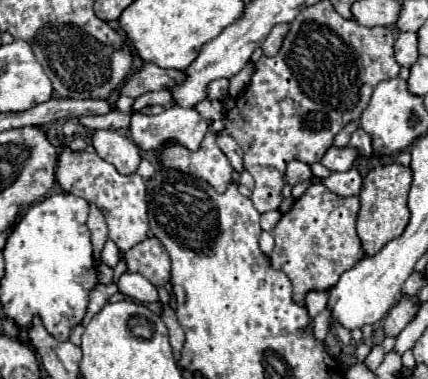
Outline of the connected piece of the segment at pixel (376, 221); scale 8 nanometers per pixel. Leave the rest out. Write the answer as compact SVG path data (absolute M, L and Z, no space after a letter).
M386 163L368 171L360 191L360 213L356 221L364 253L378 253L378 249L382 249L386 241L398 237L398 233L402 233L402 229L408 225L410 217L406 205L408 191L410 191L410 167L402 167L398 163Z

